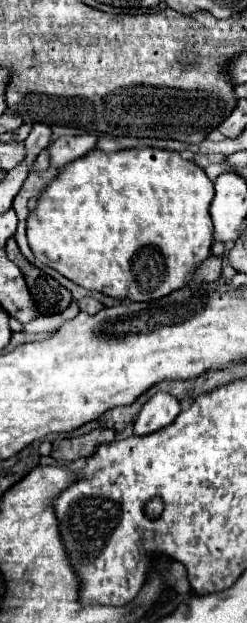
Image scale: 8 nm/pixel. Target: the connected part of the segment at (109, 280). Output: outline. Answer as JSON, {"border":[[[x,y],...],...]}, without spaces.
{"border":[[[144,147],[144,149],[124,149],[124,151],[116,151],[116,153],[106,153],[106,151],[94,149],[88,155],[74,159],[70,165],[66,165],[58,173],[58,177],[38,193],[36,207],[30,211],[30,217],[26,223],[26,235],[28,235],[28,243],[30,243],[34,257],[38,261],[42,261],[44,265],[62,273],[66,279],[74,281],[76,285],[80,285],[84,289],[100,291],[100,293],[104,293],[108,297],[116,297],[116,299],[154,301],[154,299],[160,299],[160,297],[184,287],[190,281],[192,273],[198,269],[198,265],[210,255],[210,245],[214,239],[212,239],[212,219],[210,219],[208,209],[210,209],[212,199],[214,199],[212,181],[206,177],[206,173],[194,161],[182,159],[176,151]]]}

